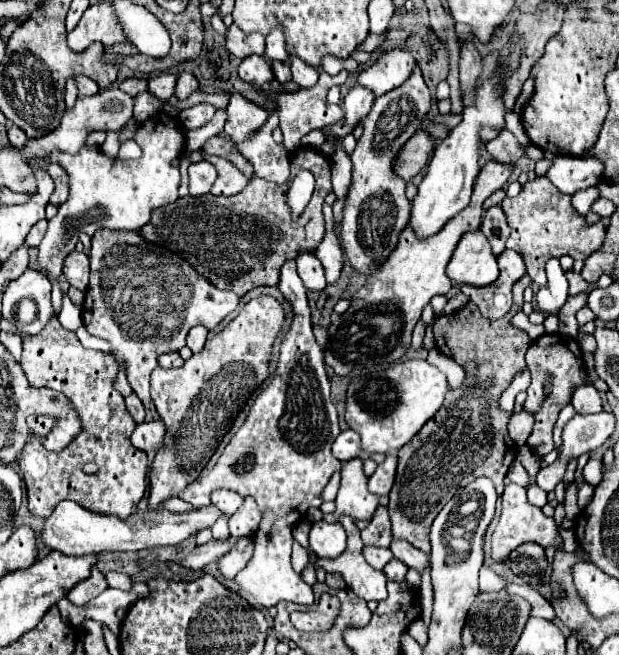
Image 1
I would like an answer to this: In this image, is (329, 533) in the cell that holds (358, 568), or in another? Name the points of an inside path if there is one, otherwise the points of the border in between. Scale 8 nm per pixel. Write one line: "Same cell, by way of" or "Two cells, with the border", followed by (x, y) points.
Two cells, with the border (330, 561), (340, 556), (344, 552), (347, 544), (347, 534), (345, 533), (344, 527), (341, 523), (337, 522)

